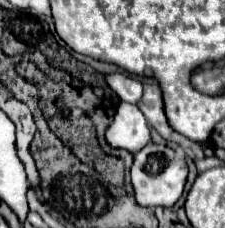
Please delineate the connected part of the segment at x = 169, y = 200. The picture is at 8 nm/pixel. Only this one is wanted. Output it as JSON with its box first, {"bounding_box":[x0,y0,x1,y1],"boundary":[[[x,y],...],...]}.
{"bounding_box":[131,143,187,207],"boundary":[[[149,143],[141,151],[135,153],[131,167],[131,183],[133,191],[137,193],[137,203],[145,207],[173,207],[175,201],[181,197],[185,181],[187,181],[187,163],[185,159],[179,159],[173,149],[165,145],[153,145]]]}

